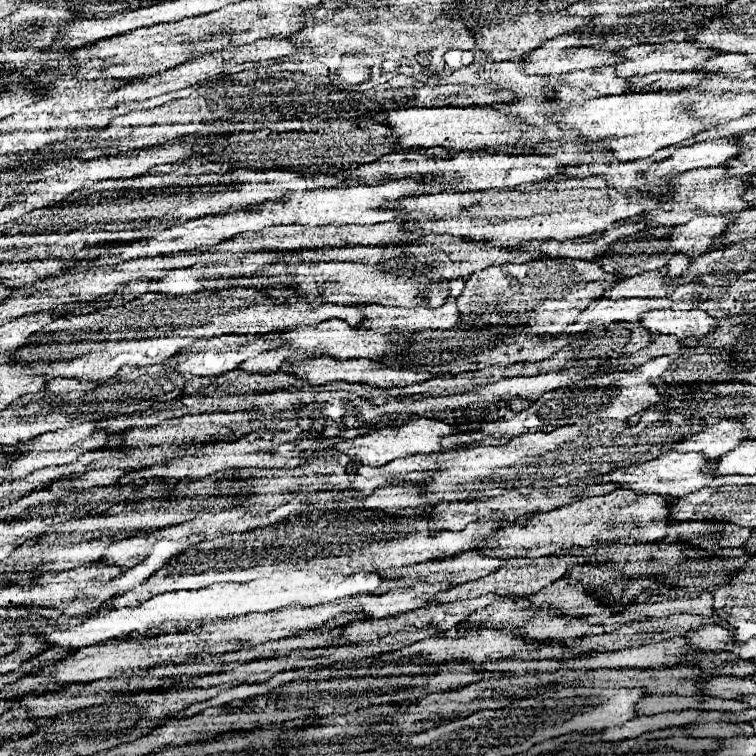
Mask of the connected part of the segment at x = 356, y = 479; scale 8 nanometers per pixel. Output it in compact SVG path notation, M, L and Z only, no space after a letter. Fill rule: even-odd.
M351 460L349 464L346 466L347 473L349 473L352 478L351 480L353 482L354 492L358 492L363 496L368 496L372 494L373 491L382 487L383 485L395 484L395 483L386 483L386 481L388 481L388 478L384 476L377 476L372 479L366 479L362 477L357 473L357 470L360 467L361 463L356 461L356 463L358 463L358 467L354 469L354 461L356 460Z

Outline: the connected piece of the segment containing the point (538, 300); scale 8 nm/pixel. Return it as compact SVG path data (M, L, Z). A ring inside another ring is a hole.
M542 259L524 265L498 265L476 271L456 303L462 315L462 323L470 327L484 325L526 325L532 327L532 335L562 333L578 313L582 313L594 299L604 297L606 287L614 287L620 277L606 273L600 259Z

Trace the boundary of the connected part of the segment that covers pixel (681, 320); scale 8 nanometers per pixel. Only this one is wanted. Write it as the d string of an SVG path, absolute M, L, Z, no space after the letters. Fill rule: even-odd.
M692 309L692 311L648 311L640 317L640 325L646 327L650 333L672 333L678 339L686 339L690 335L704 337L716 329L718 319L706 311Z

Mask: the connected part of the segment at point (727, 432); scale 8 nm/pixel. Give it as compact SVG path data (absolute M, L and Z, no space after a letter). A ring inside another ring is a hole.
M720 419L714 425L708 425L698 435L680 441L676 445L678 451L698 451L708 455L710 459L718 459L722 453L740 447L746 439L742 439L742 423L736 419Z

